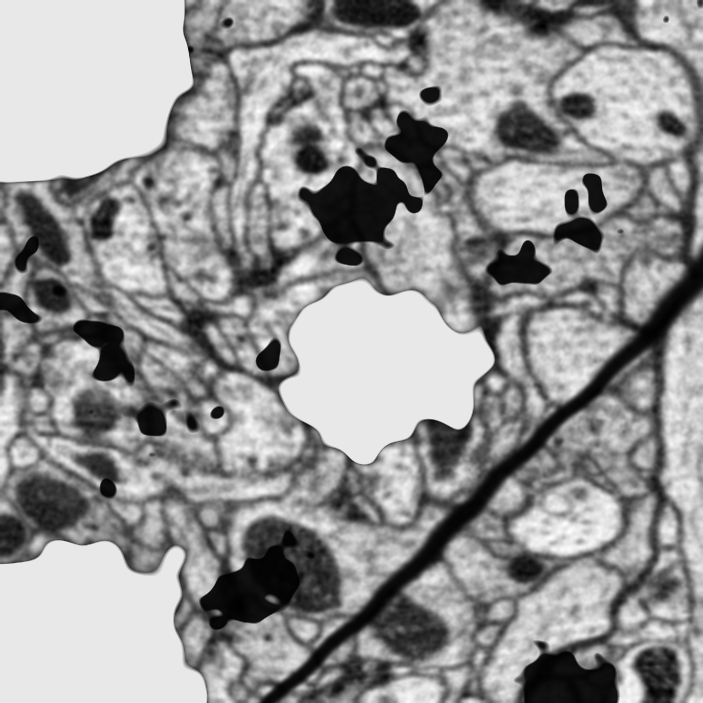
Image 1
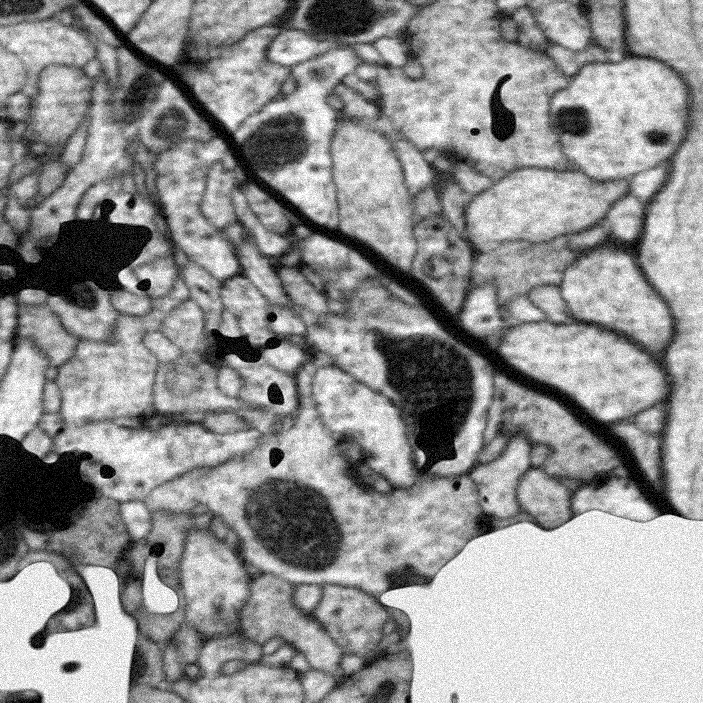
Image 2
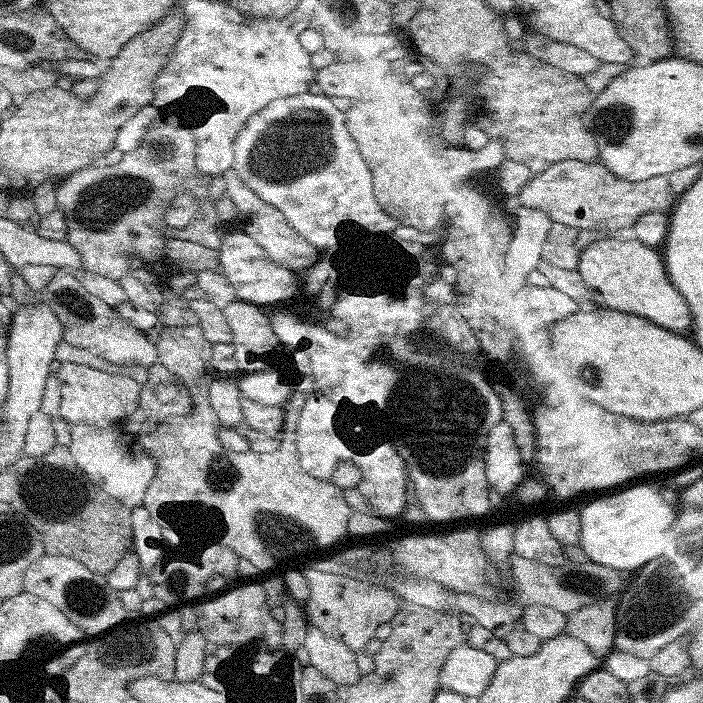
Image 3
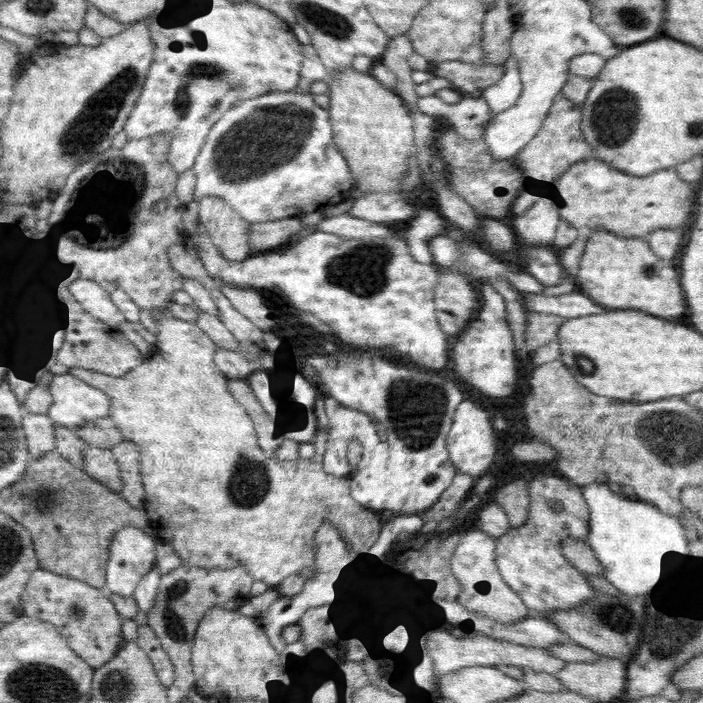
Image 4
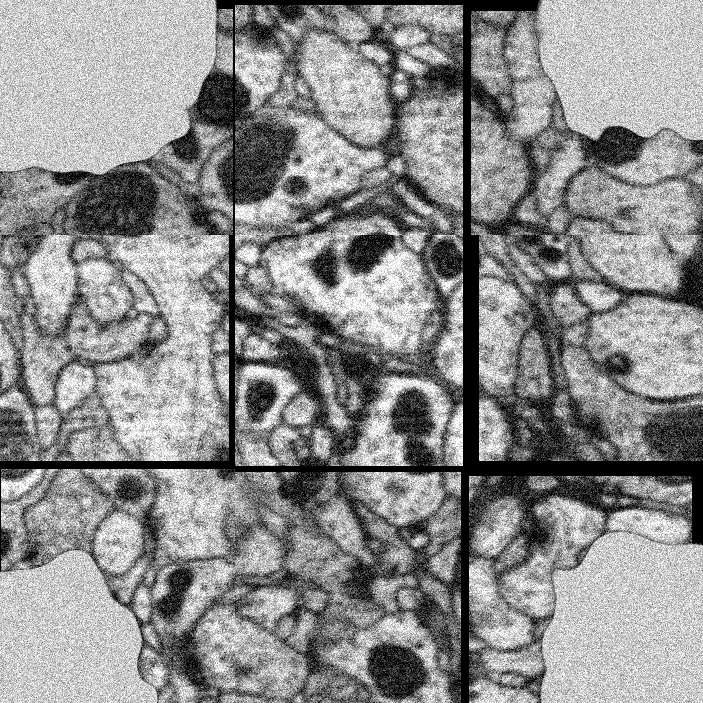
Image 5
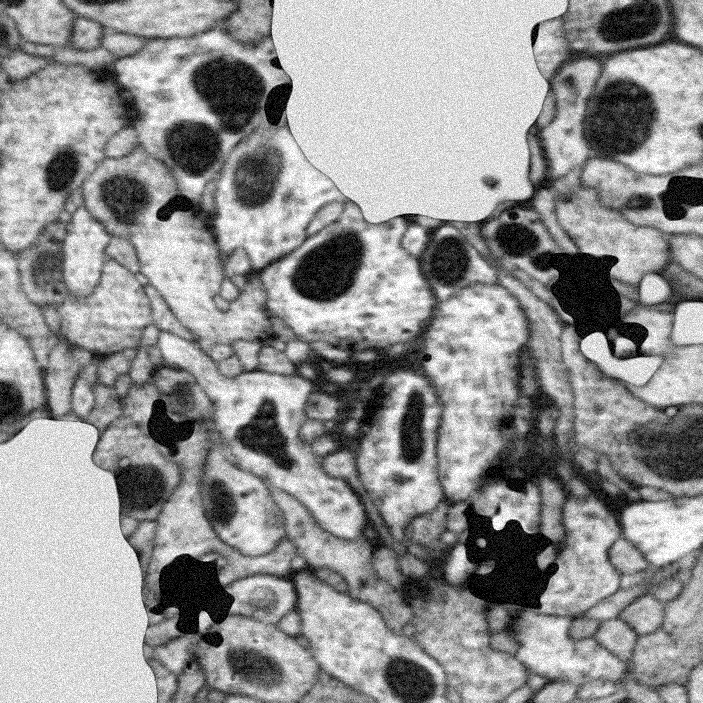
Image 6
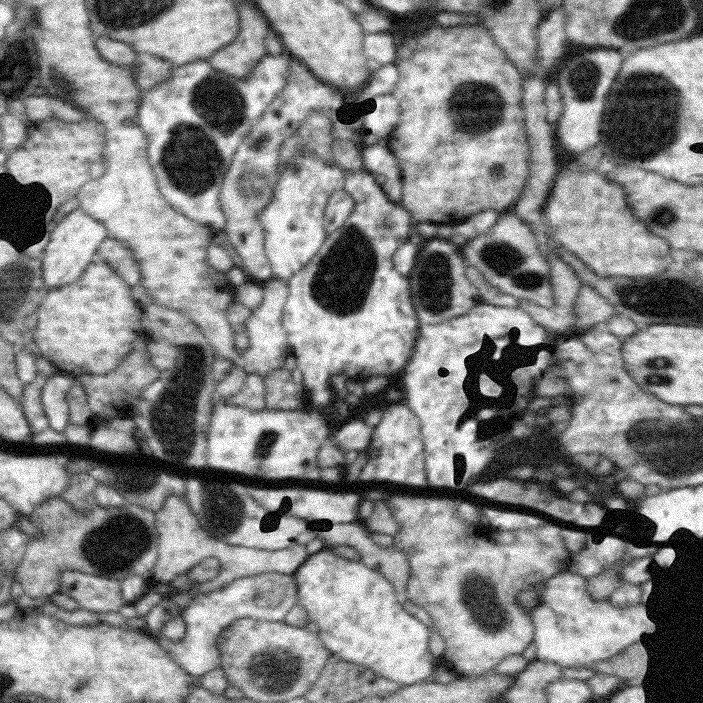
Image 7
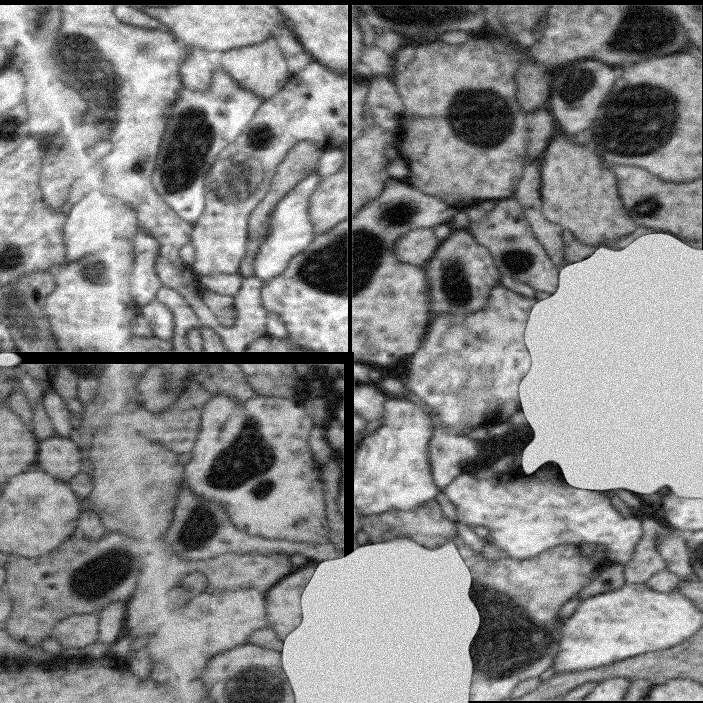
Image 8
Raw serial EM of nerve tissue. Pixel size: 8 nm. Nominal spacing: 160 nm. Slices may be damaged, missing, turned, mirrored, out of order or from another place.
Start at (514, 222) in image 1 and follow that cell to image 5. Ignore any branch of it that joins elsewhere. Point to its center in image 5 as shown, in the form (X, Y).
(673, 209)

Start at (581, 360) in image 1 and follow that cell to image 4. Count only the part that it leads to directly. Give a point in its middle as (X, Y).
(624, 354)

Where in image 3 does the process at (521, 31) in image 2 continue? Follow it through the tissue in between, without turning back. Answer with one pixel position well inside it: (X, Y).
(564, 57)

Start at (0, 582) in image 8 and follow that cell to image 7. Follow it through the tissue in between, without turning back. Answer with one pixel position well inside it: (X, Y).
(0, 514)

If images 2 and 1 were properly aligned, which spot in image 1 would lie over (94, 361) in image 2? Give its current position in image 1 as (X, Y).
(87, 372)

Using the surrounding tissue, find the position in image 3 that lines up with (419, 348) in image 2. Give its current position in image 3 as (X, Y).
(426, 374)

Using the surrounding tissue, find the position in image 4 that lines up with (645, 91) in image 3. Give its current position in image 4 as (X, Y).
(627, 74)

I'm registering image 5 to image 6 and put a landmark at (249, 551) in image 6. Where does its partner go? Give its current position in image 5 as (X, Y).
(241, 565)

